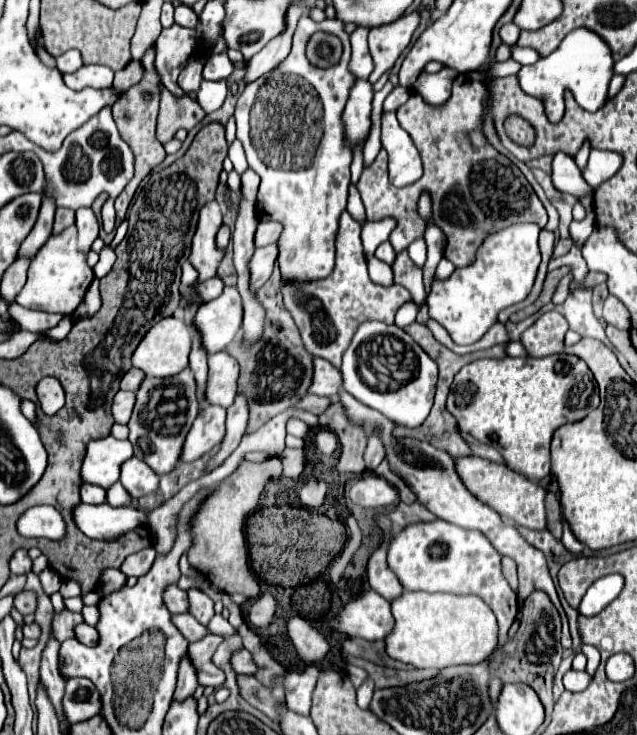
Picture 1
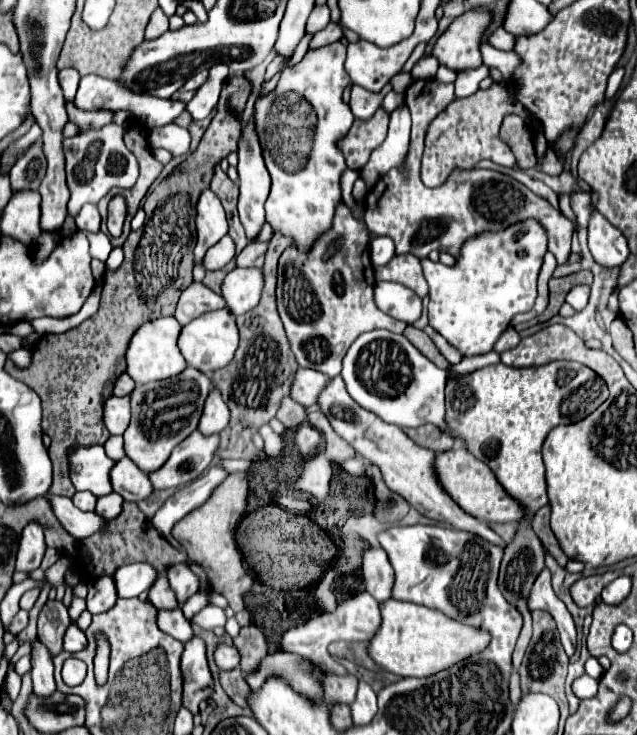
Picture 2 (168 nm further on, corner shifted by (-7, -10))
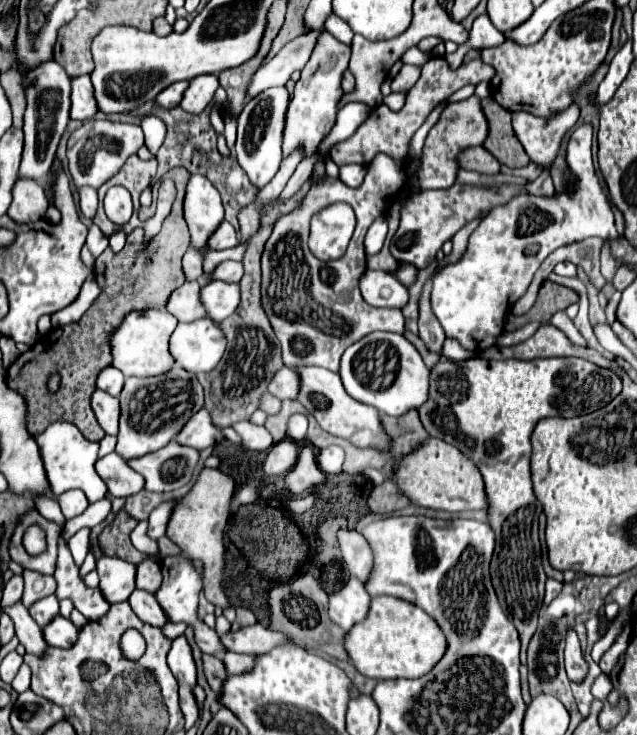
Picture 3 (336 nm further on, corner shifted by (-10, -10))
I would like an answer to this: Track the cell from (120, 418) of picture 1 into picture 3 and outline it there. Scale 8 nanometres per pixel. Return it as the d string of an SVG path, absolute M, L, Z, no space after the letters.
M96 390L90 398L90 406L102 430L110 436L116 436L118 434L118 398L102 390Z

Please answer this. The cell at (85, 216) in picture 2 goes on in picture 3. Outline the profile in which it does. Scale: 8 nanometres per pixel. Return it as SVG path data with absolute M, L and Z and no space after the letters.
M82 186L78 190L78 206L80 206L80 212L86 218L94 218L96 208L98 208L98 194L96 194L96 190L90 188L90 186Z

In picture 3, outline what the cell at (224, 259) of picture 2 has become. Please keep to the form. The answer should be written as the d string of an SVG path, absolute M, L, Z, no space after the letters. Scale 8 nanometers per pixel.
M188 250L188 254L182 260L182 268L184 268L186 280L196 280L198 276L202 276L202 260L194 250Z

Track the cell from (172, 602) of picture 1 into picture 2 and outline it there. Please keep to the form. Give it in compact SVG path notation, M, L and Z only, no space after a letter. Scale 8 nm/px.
M159 574L155 586L151 586L149 590L149 600L159 608L159 610L175 610L179 608L177 596L175 592L169 588L167 578L163 578L163 574Z

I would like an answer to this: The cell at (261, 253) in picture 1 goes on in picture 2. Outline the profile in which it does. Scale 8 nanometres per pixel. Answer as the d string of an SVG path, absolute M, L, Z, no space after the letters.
M235 268L223 280L221 294L235 316L253 310L263 294L263 268Z

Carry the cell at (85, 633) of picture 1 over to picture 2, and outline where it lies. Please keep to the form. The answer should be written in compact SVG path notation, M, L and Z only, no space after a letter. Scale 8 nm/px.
M71 624L65 632L65 638L63 638L63 648L67 652L79 652L87 646L87 638L85 638L85 632L79 630L75 624Z

